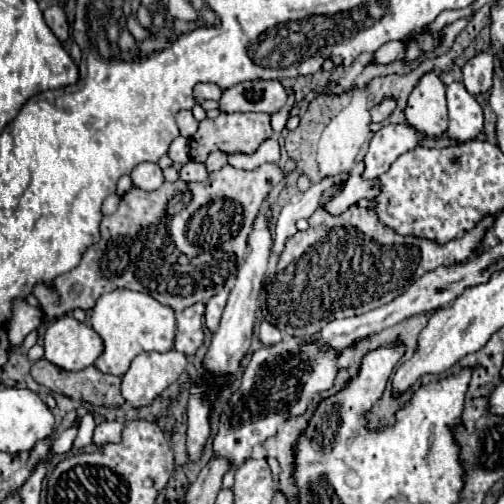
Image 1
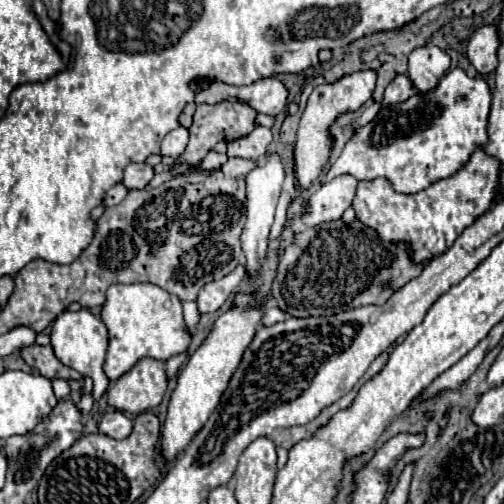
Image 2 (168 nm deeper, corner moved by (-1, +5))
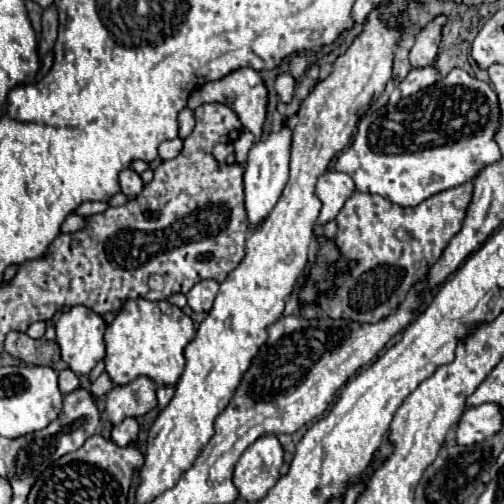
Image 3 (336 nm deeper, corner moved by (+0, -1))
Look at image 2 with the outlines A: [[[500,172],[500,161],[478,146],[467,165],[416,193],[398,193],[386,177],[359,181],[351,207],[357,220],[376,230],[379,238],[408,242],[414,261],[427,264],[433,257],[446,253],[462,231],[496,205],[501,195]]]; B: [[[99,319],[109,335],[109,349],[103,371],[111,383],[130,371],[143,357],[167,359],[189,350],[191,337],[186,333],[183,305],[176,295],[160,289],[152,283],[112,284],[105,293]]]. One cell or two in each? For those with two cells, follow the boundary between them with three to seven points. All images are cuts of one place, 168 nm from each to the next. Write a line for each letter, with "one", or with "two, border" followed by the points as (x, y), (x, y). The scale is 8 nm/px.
A: one
B: one

